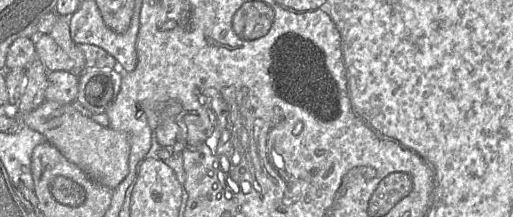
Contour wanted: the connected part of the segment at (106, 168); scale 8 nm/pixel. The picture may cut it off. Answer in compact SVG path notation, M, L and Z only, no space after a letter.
M45 100L27 115L18 116L22 126L27 126L54 145L71 163L77 165L91 179L115 189L129 172L130 138L126 132L101 126L82 115L70 103Z

